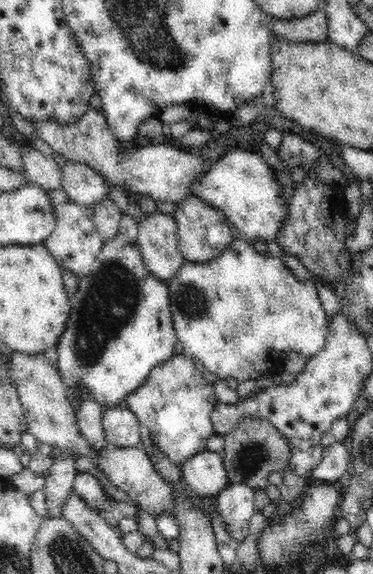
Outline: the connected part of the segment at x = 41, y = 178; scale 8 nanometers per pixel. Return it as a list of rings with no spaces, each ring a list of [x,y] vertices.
[[[29,145],[20,147],[24,174],[31,184],[40,185],[45,190],[61,189],[60,165],[53,158],[45,158],[41,152]]]

